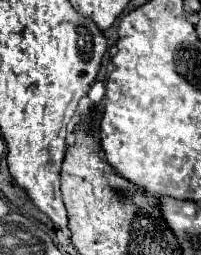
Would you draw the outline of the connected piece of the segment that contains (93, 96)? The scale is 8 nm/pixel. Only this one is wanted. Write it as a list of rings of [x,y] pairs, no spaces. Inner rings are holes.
[[[96,82],[96,84],[88,90],[88,98],[90,98],[90,108],[96,108],[98,102],[104,98],[104,82]]]

